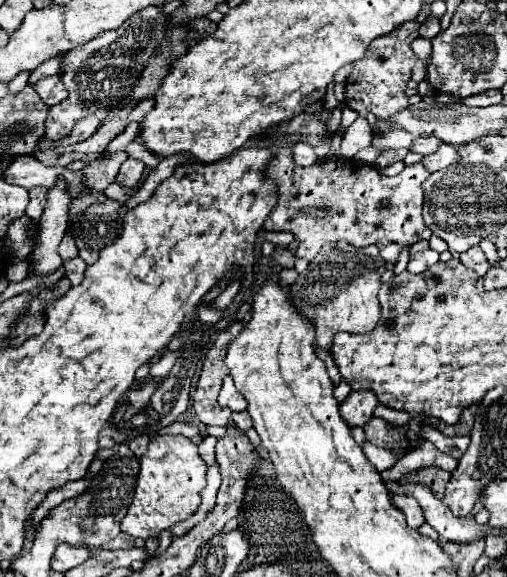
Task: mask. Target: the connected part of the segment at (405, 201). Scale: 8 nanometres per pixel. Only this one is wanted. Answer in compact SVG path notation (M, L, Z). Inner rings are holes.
M282 146L276 150L276 158L270 162L268 178L272 178L278 184L278 204L276 208L268 214L264 222L264 230L274 230L274 232L290 232L294 240L298 242L296 256L304 260L314 260L320 248L326 242L338 242L346 240L352 246L376 246L380 248L380 256L388 264L396 264L400 252L406 246L412 246L420 240L428 240L432 232L426 228L422 220L422 182L430 176L422 164L412 164L406 166L398 176L384 176L374 168L372 164L358 162L354 158L328 158L322 162L316 162L312 166L298 166L294 162L290 146ZM382 200L388 200L386 206L382 206Z

